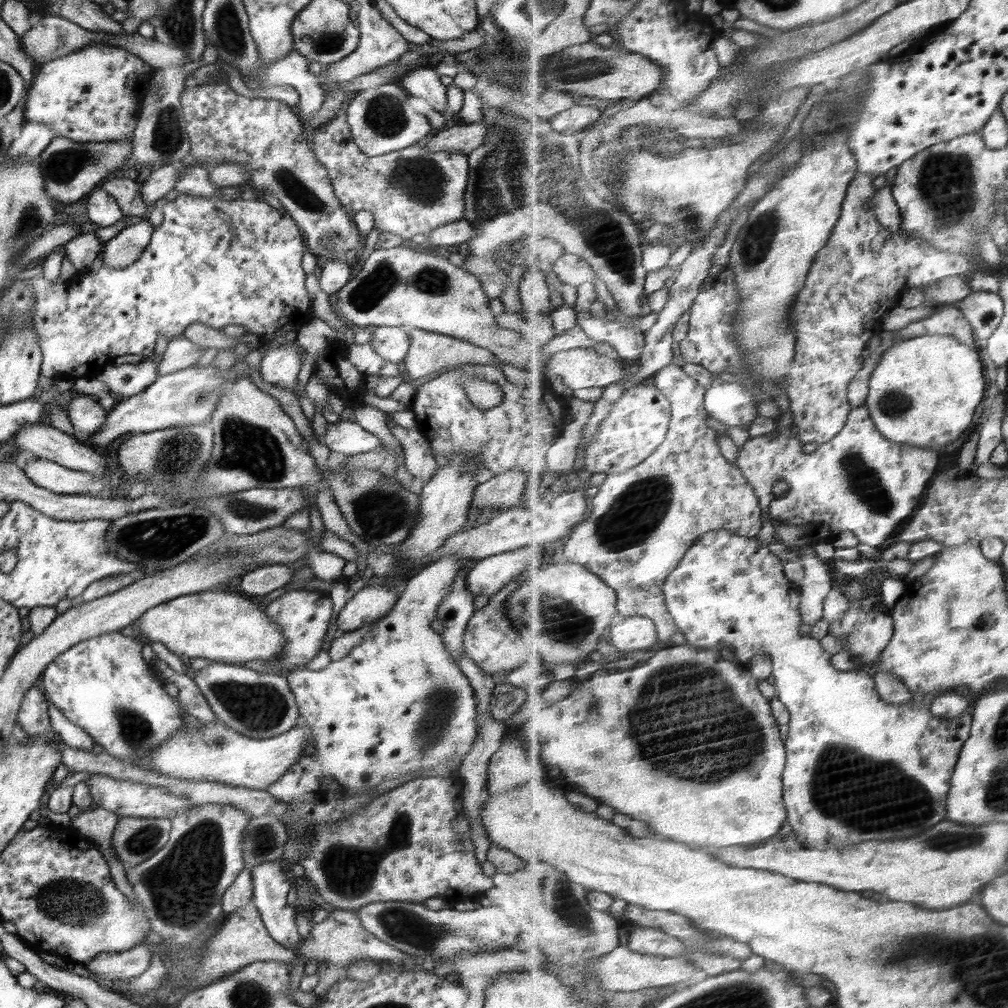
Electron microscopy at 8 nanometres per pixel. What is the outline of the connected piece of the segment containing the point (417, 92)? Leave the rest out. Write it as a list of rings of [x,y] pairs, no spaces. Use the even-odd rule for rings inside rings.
[[[434,64],[428,66],[411,67],[402,74],[402,88],[409,96],[424,98],[433,110],[446,112],[447,87],[440,81],[440,76]]]

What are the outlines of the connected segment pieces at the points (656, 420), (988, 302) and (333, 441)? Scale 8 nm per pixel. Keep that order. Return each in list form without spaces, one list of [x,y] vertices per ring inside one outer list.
[[[642,384],[626,391],[603,421],[585,454],[586,468],[592,473],[626,472],[650,458],[669,436],[673,420],[673,402],[662,389]]]
[[[979,291],[956,304],[973,326],[978,340],[986,340],[999,330],[1005,318],[1005,301],[1001,295],[991,291]]]
[[[339,421],[337,424],[328,426],[326,435],[319,437],[315,433],[315,438],[322,445],[328,446],[331,451],[336,451],[347,456],[356,456],[356,454],[366,454],[366,452],[372,452],[372,450],[378,450],[380,446],[383,446],[382,441],[375,435],[370,434],[361,428],[357,423],[354,422],[343,422]]]

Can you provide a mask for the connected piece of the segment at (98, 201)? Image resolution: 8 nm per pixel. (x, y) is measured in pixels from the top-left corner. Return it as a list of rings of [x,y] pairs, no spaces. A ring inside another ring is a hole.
[[[102,188],[89,193],[87,209],[90,222],[99,227],[114,226],[124,219],[118,202]]]

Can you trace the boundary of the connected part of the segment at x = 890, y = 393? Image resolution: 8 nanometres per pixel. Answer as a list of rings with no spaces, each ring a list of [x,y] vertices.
[[[926,335],[898,342],[881,359],[870,381],[867,406],[874,423],[888,439],[916,446],[946,446],[956,442],[972,424],[976,408],[984,402],[988,382],[984,376],[981,344],[969,345],[952,335]]]

